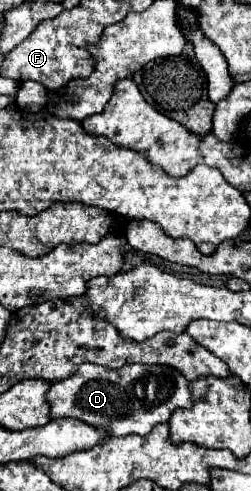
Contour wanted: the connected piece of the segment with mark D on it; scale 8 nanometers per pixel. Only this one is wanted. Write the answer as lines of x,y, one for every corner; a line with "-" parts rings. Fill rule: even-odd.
83,363
75,375
49,387
49,419
79,419
115,437
129,433
147,435
157,423
167,423
175,409
193,407
189,385
189,379
167,365
125,365
121,369
109,369

